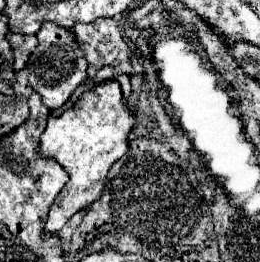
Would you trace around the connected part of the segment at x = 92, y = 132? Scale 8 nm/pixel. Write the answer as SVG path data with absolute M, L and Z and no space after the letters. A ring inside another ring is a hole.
M108 79L94 89L84 91L74 107L64 111L60 117L48 119L48 125L42 133L40 151L42 155L52 155L52 159L66 167L70 179L50 209L46 231L58 233L76 211L88 209L96 199L100 199L108 169L128 151L128 135L134 123L136 117L128 105L124 105L124 97L116 79Z

